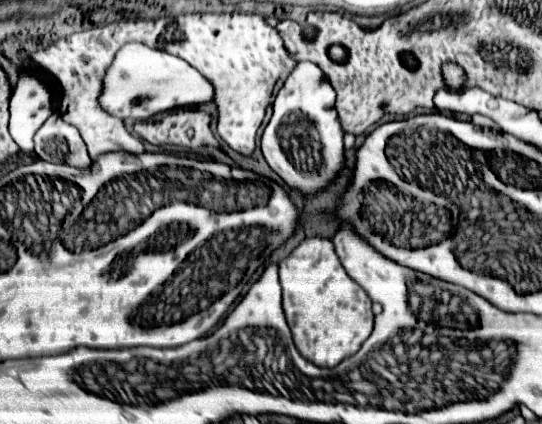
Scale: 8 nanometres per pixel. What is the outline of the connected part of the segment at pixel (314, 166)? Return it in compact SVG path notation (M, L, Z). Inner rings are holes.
M300 61L278 92L272 106L274 114L262 134L262 154L270 168L290 188L300 188L304 194L322 190L342 168L344 132L338 122L335 101L336 92L330 82L324 80L322 70L310 61Z

